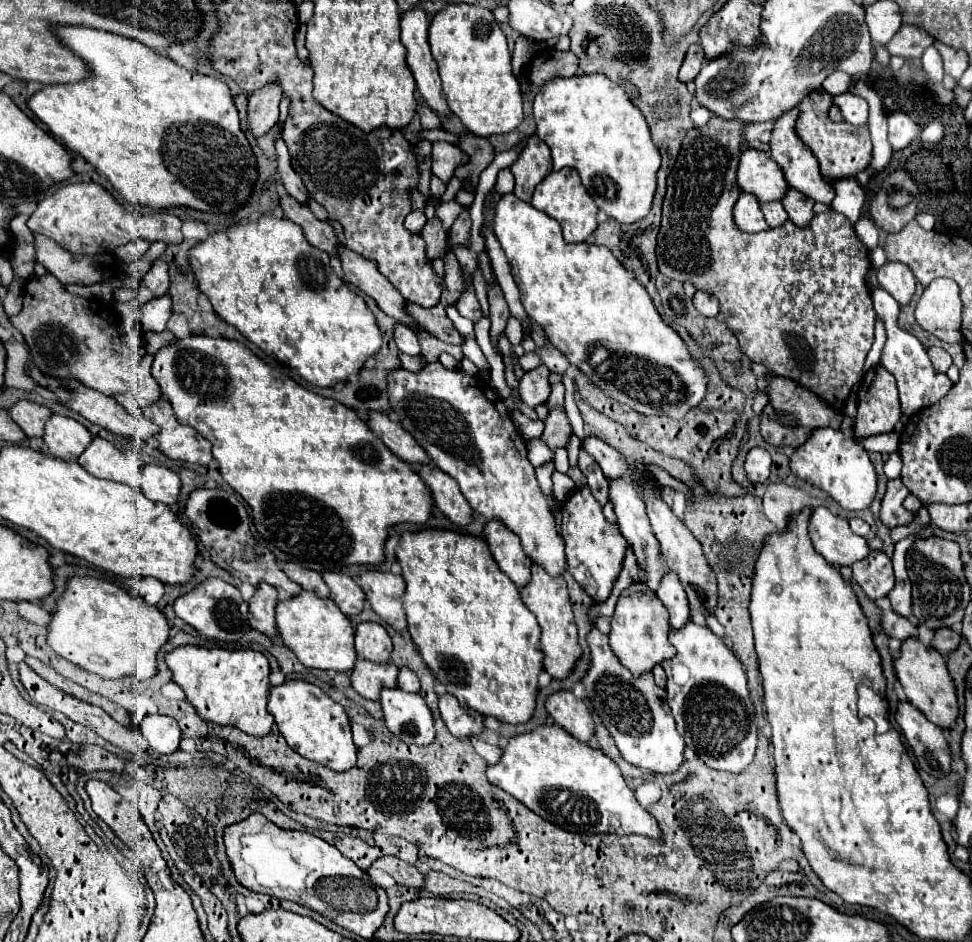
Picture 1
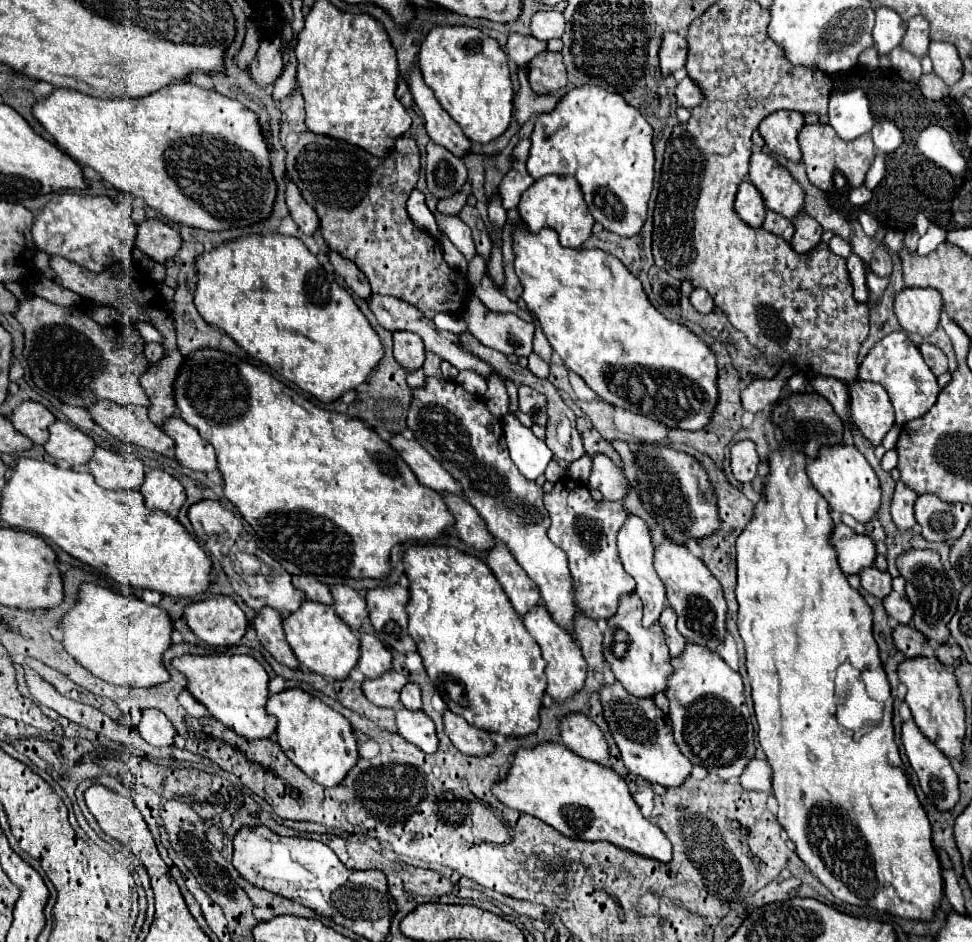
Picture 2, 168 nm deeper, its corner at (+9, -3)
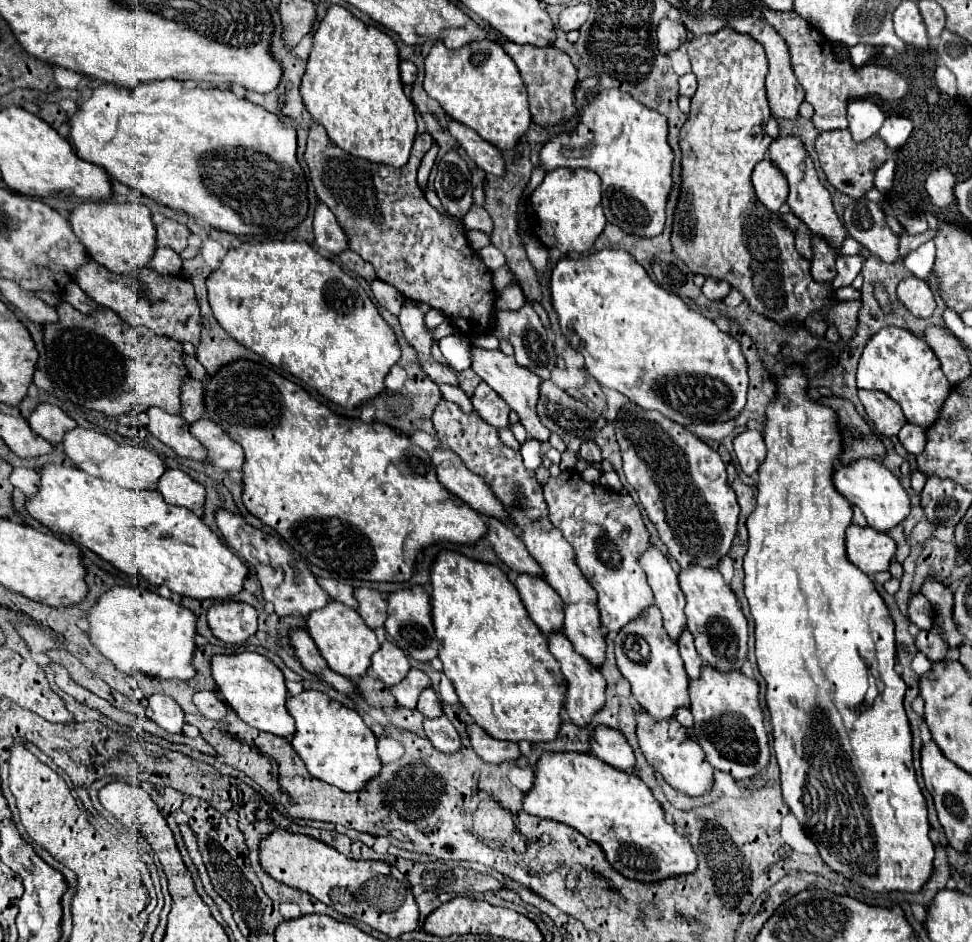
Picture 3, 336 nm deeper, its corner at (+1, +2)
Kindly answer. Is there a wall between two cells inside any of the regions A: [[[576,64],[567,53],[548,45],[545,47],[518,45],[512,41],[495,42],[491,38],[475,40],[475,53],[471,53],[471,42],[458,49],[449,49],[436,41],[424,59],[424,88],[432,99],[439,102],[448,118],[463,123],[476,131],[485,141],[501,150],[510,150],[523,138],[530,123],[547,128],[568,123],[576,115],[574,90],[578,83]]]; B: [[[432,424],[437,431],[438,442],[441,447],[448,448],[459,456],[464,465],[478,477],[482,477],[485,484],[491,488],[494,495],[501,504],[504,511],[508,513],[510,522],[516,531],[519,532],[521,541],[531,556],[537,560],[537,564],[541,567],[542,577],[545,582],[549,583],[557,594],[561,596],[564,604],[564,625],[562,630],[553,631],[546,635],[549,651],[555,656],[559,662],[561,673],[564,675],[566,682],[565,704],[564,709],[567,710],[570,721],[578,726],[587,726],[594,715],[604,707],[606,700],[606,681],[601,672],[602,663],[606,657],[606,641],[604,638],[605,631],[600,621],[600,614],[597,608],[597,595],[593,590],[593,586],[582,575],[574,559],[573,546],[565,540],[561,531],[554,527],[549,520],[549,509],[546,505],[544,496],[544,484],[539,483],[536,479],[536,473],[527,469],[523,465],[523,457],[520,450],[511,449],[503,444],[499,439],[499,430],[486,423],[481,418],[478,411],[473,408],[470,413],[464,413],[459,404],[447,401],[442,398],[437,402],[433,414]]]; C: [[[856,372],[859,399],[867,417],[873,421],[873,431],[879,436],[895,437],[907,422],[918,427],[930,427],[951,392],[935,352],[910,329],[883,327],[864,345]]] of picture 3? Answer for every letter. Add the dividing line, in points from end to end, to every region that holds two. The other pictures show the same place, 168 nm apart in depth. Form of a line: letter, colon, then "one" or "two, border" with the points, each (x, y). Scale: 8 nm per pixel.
A: two, border (502, 44), (503, 49), (514, 63), (524, 83), (532, 121)
B: two, border (562, 629), (563, 634), (572, 647), (592, 664), (600, 668)
C: two, border (858, 389), (882, 390), (900, 407), (907, 421)

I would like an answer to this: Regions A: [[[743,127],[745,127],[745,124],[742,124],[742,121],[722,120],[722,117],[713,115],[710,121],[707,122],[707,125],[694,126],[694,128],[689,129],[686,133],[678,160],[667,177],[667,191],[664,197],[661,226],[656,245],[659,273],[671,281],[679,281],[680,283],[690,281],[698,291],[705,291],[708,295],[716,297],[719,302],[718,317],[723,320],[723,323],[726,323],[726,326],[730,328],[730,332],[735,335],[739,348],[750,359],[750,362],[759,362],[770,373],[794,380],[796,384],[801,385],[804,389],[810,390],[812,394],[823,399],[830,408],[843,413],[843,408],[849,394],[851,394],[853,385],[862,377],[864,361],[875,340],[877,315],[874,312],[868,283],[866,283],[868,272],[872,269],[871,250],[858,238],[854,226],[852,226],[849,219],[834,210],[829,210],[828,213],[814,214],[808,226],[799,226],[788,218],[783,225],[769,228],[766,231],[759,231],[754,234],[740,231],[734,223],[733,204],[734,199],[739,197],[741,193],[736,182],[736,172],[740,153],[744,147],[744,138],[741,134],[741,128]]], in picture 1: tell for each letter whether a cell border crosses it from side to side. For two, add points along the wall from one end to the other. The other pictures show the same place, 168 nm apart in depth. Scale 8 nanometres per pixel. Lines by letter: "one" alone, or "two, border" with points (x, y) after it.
A: one

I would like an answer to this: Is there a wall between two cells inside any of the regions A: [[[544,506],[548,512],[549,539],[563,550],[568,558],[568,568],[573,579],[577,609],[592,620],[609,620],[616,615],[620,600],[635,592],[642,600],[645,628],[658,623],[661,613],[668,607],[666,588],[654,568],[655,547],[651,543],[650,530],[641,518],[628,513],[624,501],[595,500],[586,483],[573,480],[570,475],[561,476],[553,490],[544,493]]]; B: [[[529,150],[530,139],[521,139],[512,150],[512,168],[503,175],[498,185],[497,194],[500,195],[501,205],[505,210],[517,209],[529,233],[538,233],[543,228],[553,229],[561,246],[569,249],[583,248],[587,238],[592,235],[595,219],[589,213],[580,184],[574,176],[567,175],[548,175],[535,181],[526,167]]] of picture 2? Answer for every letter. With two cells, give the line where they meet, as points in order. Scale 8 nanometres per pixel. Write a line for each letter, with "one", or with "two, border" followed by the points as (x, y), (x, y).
A: two, border (628, 513), (617, 532), (616, 545), (622, 567), (635, 582), (634, 591)
B: two, border (536, 181), (520, 196), (517, 208)

